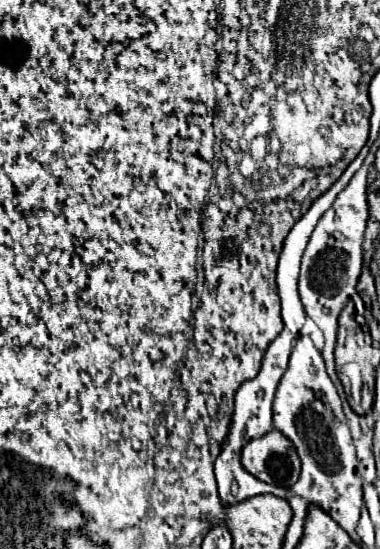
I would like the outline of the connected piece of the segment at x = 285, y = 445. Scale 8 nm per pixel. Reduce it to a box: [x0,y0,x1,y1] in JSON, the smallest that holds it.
[241,428,301,488]

